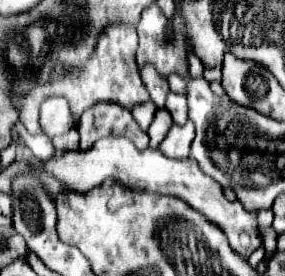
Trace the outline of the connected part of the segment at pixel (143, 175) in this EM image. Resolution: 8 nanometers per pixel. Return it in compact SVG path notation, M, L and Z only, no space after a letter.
M106 137L92 147L92 151L56 151L52 161L44 163L44 167L62 181L68 189L86 193L92 187L102 185L106 179L114 179L118 183L124 183L130 189L146 191L146 193L158 193L158 195L172 195L184 199L188 205L192 205L196 211L208 217L214 225L218 225L224 235L230 241L230 247L242 255L250 257L250 245L262 245L262 237L258 233L258 221L256 213L246 211L240 201L228 201L222 193L222 187L208 175L196 167L194 159L168 159L156 149L136 149L132 141L126 137Z

